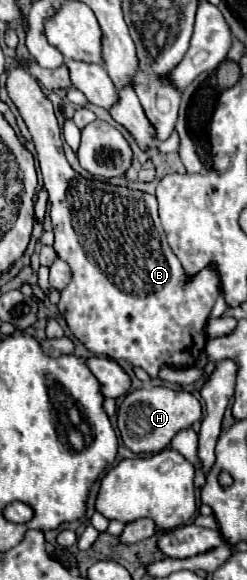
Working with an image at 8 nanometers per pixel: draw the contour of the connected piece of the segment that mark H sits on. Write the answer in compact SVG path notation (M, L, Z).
M153 386L153 388L139 388L131 390L119 410L117 410L117 428L121 432L123 444L133 454L157 454L165 450L171 442L171 438L185 428L191 428L195 422L199 422L203 416L201 402L185 390L171 390L165 386Z

